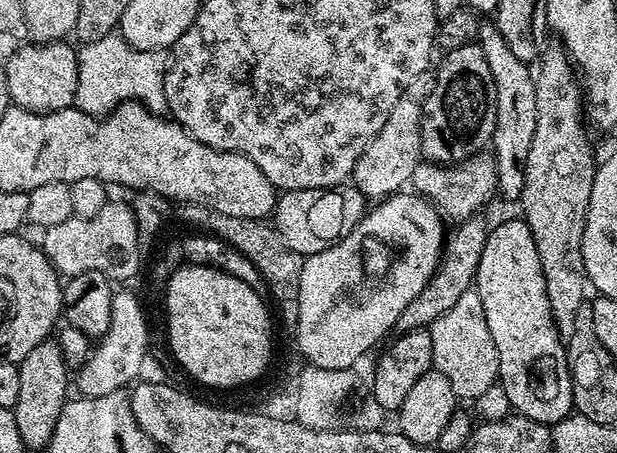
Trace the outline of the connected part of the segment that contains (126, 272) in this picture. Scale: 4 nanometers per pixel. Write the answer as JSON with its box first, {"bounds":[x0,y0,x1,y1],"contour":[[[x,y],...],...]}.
{"bounds":[39,202,143,282],"contour":[[[109,202],[99,214],[91,218],[72,215],[65,222],[46,227],[43,234],[45,237],[39,240],[39,247],[62,277],[72,278],[84,272],[102,272],[110,281],[118,282],[117,280],[131,279],[141,268],[140,258],[142,259],[143,253],[139,247],[139,220],[134,209],[132,212],[125,204]]]}

